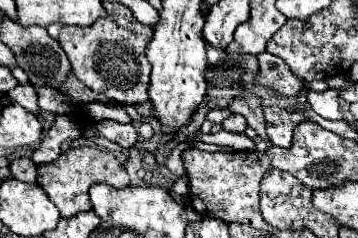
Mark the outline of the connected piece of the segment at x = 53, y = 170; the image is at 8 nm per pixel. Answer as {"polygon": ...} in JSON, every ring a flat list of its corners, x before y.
{"polygon":[[88,145,70,147,68,151,62,151,58,159,40,165,38,169,38,185,48,193,50,201,58,207,62,217,74,217,76,213,90,209,88,189,94,183,108,183,116,189,122,189,130,183,130,177,124,165,118,163,118,159,110,151,102,151,98,147,88,147]]}

